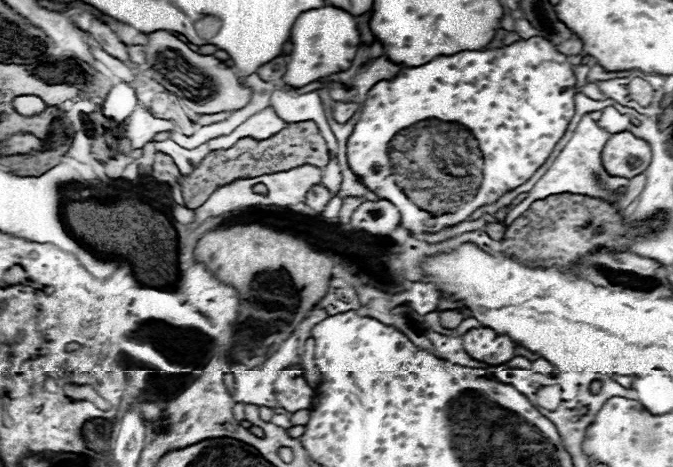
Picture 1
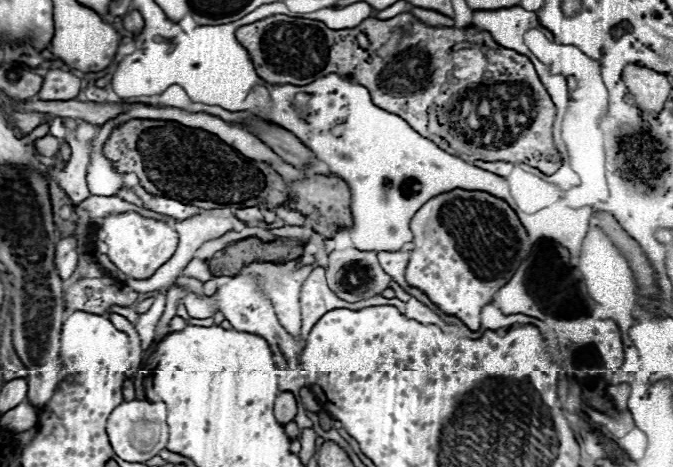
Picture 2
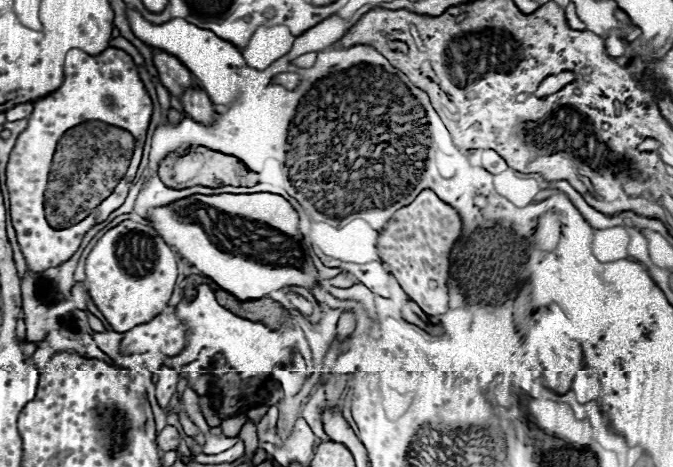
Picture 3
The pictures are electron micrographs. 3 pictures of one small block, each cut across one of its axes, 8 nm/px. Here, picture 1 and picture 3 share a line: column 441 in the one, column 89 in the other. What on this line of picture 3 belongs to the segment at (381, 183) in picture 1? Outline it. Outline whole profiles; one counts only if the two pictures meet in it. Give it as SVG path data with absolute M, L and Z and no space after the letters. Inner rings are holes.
M78 48L66 54L62 86L56 92L34 102L34 112L28 118L28 128L18 136L6 166L6 186L10 190L12 224L16 228L18 244L26 256L30 272L44 272L48 268L66 262L78 250L84 234L92 226L104 222L116 208L124 204L128 188L132 186L132 180L136 176L142 158L142 146L146 140L150 116L152 116L152 100L138 76L136 64L132 62L130 54L118 48L106 48L100 56L88 56ZM104 96L112 96L112 104L104 102ZM88 120L100 120L130 130L130 134L134 134L136 140L134 158L130 170L126 172L126 178L118 182L118 190L114 190L114 194L110 194L110 198L106 198L106 202L102 202L102 206L98 206L98 210L94 210L94 214L90 214L86 222L78 222L78 226L70 226L70 230L54 230L44 217L44 194L53 155L64 132Z

